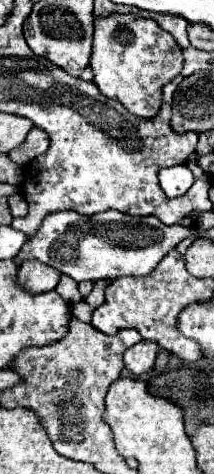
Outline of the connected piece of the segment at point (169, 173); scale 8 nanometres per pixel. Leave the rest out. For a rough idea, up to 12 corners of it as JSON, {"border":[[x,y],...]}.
{"border":[[184,163],[160,169],[168,197],[184,195],[194,175]]}

